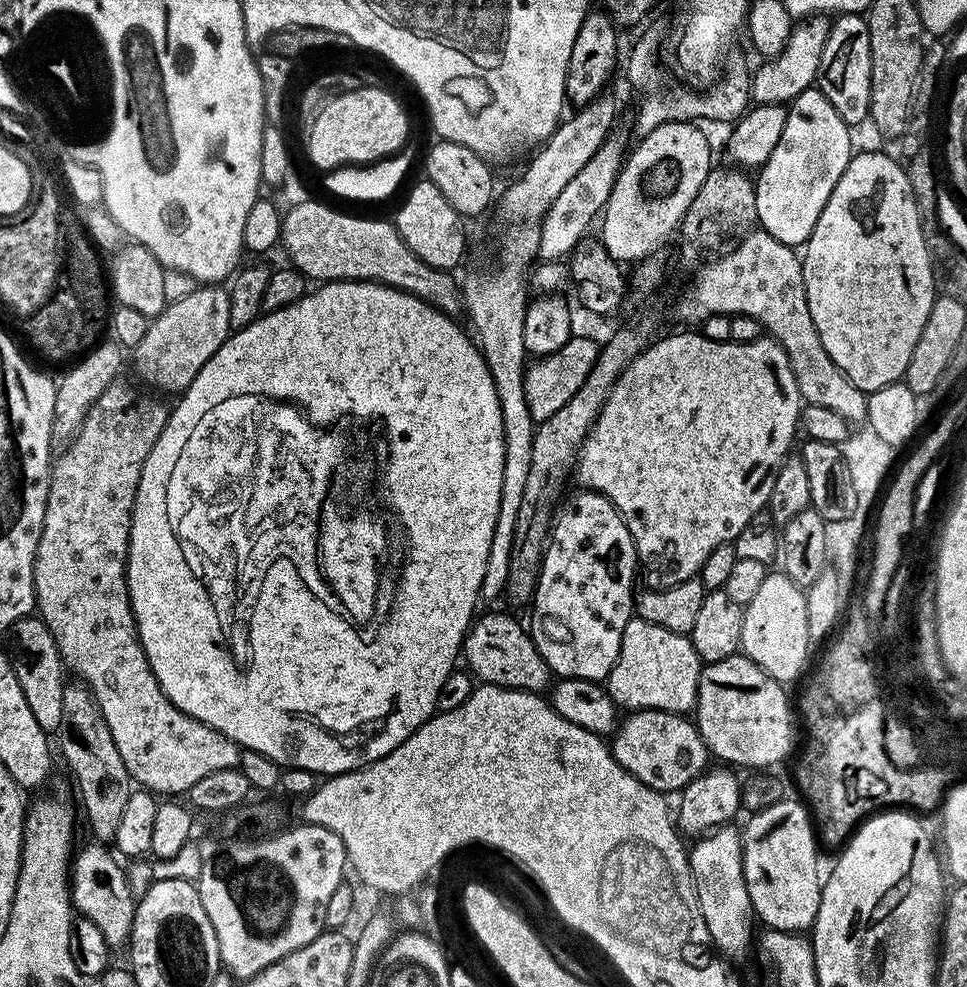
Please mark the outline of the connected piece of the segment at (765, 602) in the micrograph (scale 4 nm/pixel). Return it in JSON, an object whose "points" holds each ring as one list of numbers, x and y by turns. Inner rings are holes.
{"points":[[776,570,776,573,773,571,766,576,758,594,744,610,740,643,743,655,749,656,762,671,785,686,799,678,810,651,804,594,805,589,794,586,783,571]]}

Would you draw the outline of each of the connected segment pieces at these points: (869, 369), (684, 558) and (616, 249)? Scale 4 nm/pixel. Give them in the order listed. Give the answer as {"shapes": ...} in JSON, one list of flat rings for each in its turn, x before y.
{"shapes":[[[860,152,853,155,852,160,842,170,842,178,838,178,838,186,834,186,834,194,822,206,822,214,818,214,818,222,814,226,814,234,810,234,807,244,802,248,804,265,804,285,806,286,806,302,810,302,810,318,814,318,814,326,818,326,818,338,822,338,822,346,826,346,826,354,834,358,834,366,842,370,842,374,858,390,866,394,874,390,882,390,882,386,890,386,896,380,903,380,906,366,910,366,910,354,914,354,914,345,922,334,922,326,926,326,926,318,930,318,930,310,938,295,938,285,932,277,934,261,926,242,922,238,922,226,918,222,918,206,914,206,914,194,910,194,908,173,903,163,891,160,884,152]],[[684,330,677,336,668,336,665,340,657,339,648,345,648,349,614,382,594,426,588,431,588,436,582,442,580,453,576,455,574,476,580,483,581,489,602,494,620,511,620,516,626,522,626,530,630,530,630,538,636,547,637,561,642,565,642,576,648,579,648,588,669,588,678,582,693,579,700,568,718,550,718,546,731,544,742,530,746,530,746,522,754,518,754,514,765,511,768,499,774,490,774,478,778,478,778,470,782,466,785,456,793,451,792,439,798,436,798,425,802,420,802,401,798,382,794,378,794,370,790,366,790,358,786,350,777,340,759,338,744,344,725,342,722,340,707,340,703,334]],[[692,122,658,126,635,146,627,153,602,211,602,241,619,262,639,262,656,254,664,239,679,229,690,202,698,198,706,174,714,166,712,148,703,130]]]}

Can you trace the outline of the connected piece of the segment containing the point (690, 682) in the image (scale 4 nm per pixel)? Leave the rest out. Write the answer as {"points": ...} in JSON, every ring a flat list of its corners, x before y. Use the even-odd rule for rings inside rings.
{"points":[[634,618,622,634,620,653,610,670,606,687,610,698,624,710,653,708,688,714,696,706,701,667,702,661,688,636]]}

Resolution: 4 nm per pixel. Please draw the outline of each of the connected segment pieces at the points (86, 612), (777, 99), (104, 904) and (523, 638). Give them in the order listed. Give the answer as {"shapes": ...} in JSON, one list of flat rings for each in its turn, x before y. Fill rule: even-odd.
{"shapes":[[[118,378,107,390,94,402,92,409,86,414,82,422,79,434,73,438,72,443,63,449,60,457,55,457,50,468,50,479,48,482,48,501,46,502,46,518,42,526,42,538,38,542,38,550,34,558,34,590,36,591,36,608,41,620,54,634,54,642,60,651,60,657,64,659,65,669,72,672,73,677,79,678,88,685,92,692,92,697,96,700,98,710,102,710,102,718,106,720,106,726,110,726,110,734,114,738,114,746,118,746,118,754,122,754,122,762,126,762,126,770,130,770,133,781,141,789,147,789,153,794,159,794,164,798,176,798,181,794,187,794,190,786,195,786,201,778,206,778,210,774,215,774,217,770,230,770,239,768,240,753,242,751,239,744,234,743,226,734,198,722,190,714,178,710,170,698,166,698,164,691,158,686,158,678,154,678,154,670,144,653,144,647,140,641,140,635,136,629,136,615,132,613,132,603,128,597,128,539,130,538,130,526,132,525,132,507,134,498,138,490,138,482,142,474,142,466,154,450,154,442,162,434,162,430,168,421,169,405,164,405,159,400,159,395,145,390,143,387,135,388,132,384,127,384,124,378]],[[817,14,801,19,793,27,782,54,765,59,760,69,751,73,751,99,756,104,787,105,798,94,813,87,816,71,822,62,822,50,832,29,832,20,827,15]],[[89,842,75,853,70,865,70,891,73,907,85,918,100,928,109,947,116,948,129,941,136,913,136,897,129,888,127,871,115,855,103,843],[116,860,118,861,116,861]],[[488,612,485,616,480,614,473,619,472,627,464,638,462,660,468,663,467,671,480,684,544,694,549,691,554,680,554,673,549,670,542,654,538,654,538,646,532,640,531,631,504,612]]]}

